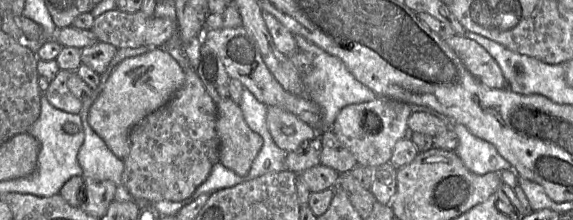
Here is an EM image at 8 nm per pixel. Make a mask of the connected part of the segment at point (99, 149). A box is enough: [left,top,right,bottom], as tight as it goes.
[78,45,162,202]

